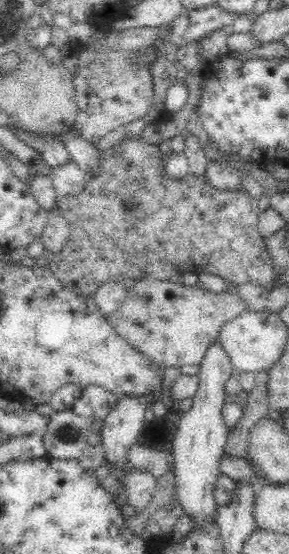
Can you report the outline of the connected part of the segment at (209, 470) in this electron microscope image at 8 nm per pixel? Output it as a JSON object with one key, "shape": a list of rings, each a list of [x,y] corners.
{"shape":[[[219,337],[215,338],[207,347],[207,352],[202,359],[202,362],[198,365],[199,372],[197,372],[197,379],[199,388],[197,392],[191,398],[193,405],[187,412],[181,412],[177,414],[176,418],[176,431],[174,439],[172,440],[172,451],[174,456],[174,475],[175,475],[175,490],[176,494],[173,500],[180,503],[184,509],[184,514],[192,516],[194,518],[195,525],[199,527],[208,527],[208,520],[215,514],[217,514],[217,506],[214,503],[213,489],[217,476],[219,476],[219,458],[224,453],[225,444],[227,444],[227,436],[229,427],[225,424],[223,419],[223,406],[225,405],[228,397],[225,392],[227,381],[232,378],[234,365],[231,358],[222,348]]]}

